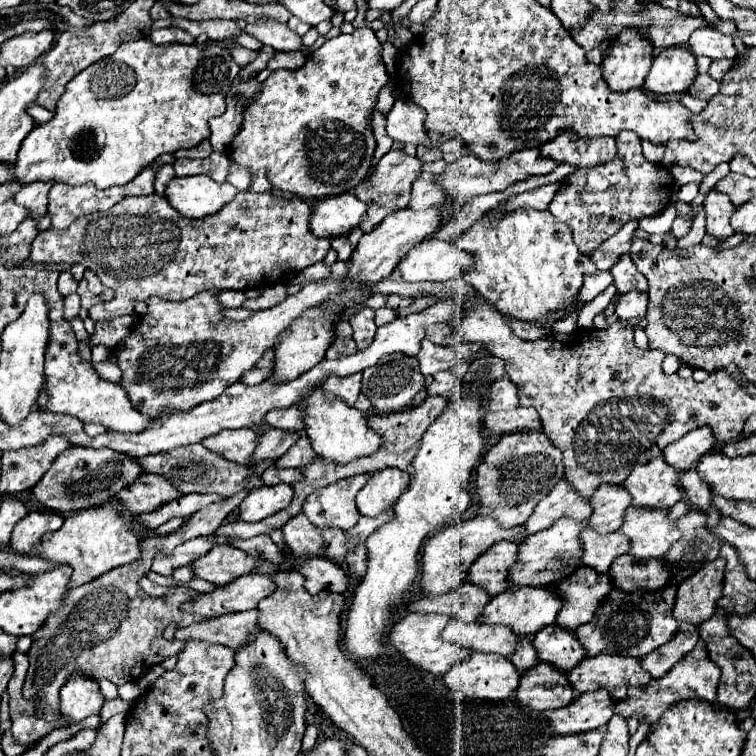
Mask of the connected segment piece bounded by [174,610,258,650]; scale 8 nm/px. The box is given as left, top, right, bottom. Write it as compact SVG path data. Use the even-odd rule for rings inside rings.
M248 610L248 612L224 614L220 618L178 628L174 640L204 640L238 650L242 644L248 642L248 634L256 630L258 630L258 610Z

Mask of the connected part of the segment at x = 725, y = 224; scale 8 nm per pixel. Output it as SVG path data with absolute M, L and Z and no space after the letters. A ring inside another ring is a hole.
M710 190L704 202L706 212L706 232L712 234L718 240L726 240L734 236L738 230L732 230L730 218L734 214L734 206L728 198L728 194L718 194L716 190Z

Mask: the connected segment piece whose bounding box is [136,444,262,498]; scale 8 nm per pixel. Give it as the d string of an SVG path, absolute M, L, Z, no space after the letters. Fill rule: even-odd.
M202 444L174 448L170 452L160 452L160 454L148 454L144 458L136 458L136 462L140 462L140 468L144 472L160 474L160 476L168 478L172 482L172 486L176 486L176 490L180 490L182 494L214 492L214 494L220 494L222 498L228 498L228 496L240 492L242 488L260 488L262 486L262 480L256 476L252 480L246 480L246 476L252 468L238 466L236 462L230 462L230 460L222 458L220 454L206 450Z

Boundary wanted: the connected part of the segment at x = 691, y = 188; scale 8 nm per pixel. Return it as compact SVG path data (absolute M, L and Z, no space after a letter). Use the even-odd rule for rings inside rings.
M686 184L686 186L682 186L680 188L680 192L678 192L678 200L680 202L692 202L694 198L696 198L696 194L698 194L698 184Z

